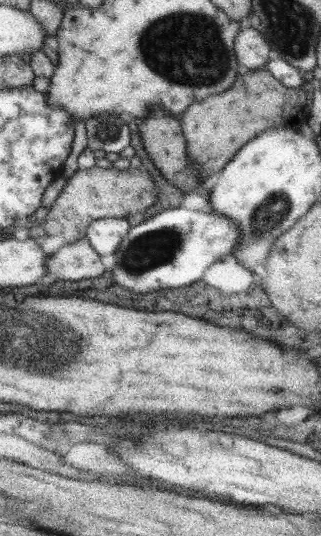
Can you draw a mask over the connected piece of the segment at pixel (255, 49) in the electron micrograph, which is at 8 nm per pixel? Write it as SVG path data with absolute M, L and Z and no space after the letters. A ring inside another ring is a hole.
M250 26L241 28L234 38L234 52L241 71L263 69L272 57L264 35Z

